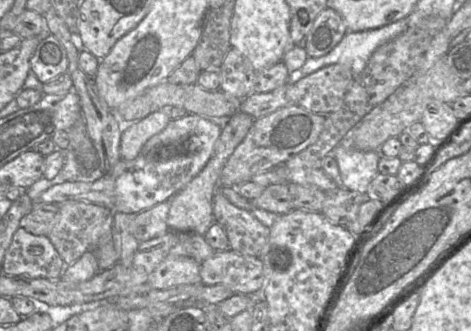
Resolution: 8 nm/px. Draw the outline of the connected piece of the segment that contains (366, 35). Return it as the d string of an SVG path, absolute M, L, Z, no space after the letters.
M403 18L379 28L348 32L326 55L308 57L299 70L290 73L288 84L294 85L303 76L331 64L345 65L356 76L364 70L371 55L379 46L400 35L407 28L407 19Z

